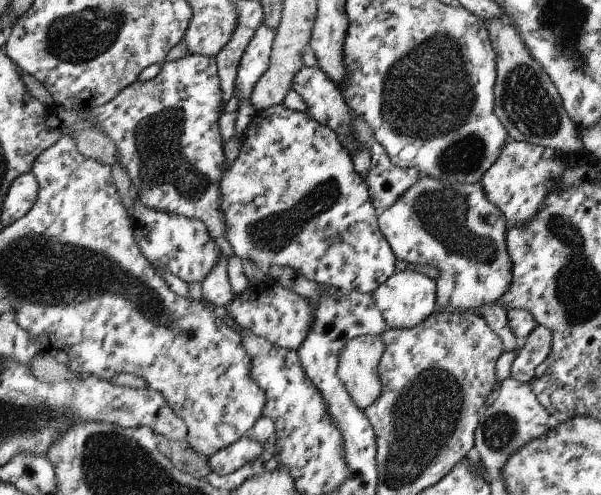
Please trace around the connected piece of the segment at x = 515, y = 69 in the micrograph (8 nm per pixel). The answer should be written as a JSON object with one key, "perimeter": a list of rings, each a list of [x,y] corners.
{"perimeter":[[[497,18],[485,21],[492,46],[496,51],[496,86],[494,113],[505,127],[510,139],[553,148],[567,154],[583,151],[583,139],[564,109],[563,99],[548,73],[532,57],[523,37],[508,20]]]}

